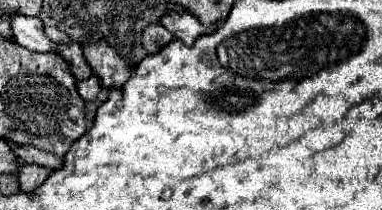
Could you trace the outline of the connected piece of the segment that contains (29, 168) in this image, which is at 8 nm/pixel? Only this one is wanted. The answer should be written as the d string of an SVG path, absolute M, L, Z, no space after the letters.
M24 163L20 167L20 173L18 173L18 177L20 177L20 191L34 191L34 189L38 189L46 181L48 173L50 171L44 169L44 167Z

